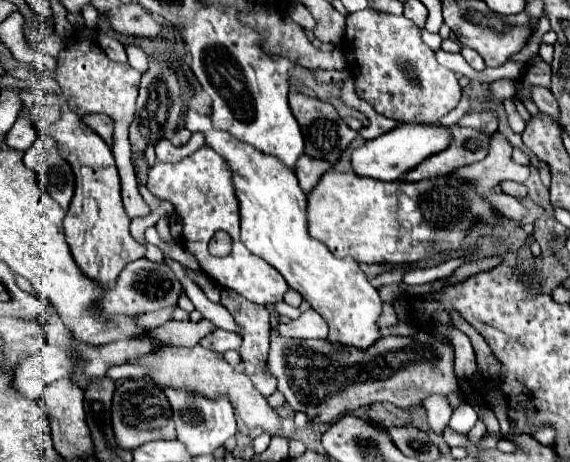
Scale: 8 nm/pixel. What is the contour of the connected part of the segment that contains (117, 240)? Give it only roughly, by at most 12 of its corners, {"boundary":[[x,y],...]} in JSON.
{"boundary":[[64,107],[76,191],[64,219],[78,267],[114,283],[146,257],[130,235],[110,147]]}

